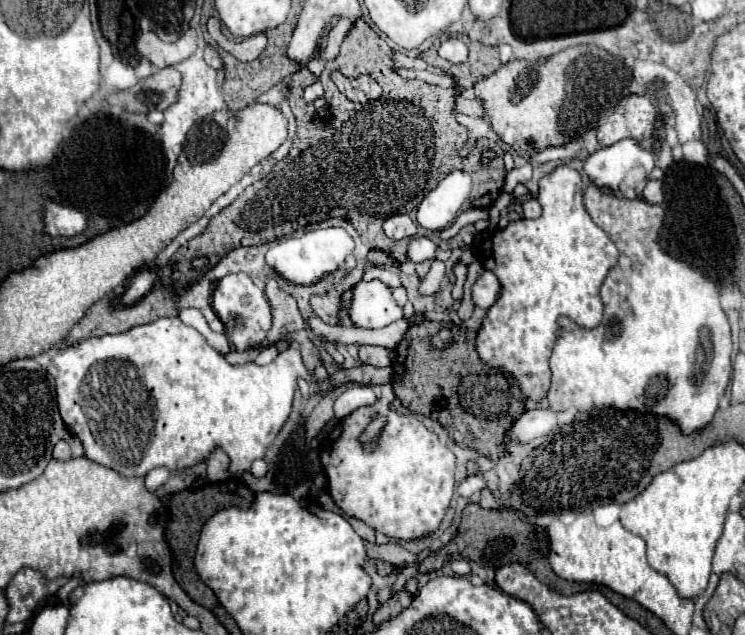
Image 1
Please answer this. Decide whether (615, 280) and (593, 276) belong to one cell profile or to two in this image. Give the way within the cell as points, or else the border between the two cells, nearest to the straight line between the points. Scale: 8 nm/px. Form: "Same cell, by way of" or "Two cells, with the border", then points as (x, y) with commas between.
Two cells, with the border (603, 318), (604, 304), (599, 296), (600, 287), (608, 271), (611, 271), (612, 267), (616, 266), (619, 259), (619, 251), (611, 240)

